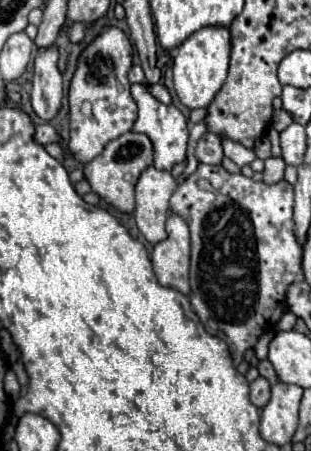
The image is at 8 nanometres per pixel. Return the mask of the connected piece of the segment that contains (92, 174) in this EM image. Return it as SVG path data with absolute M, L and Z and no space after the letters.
M129 131L129 133L123 133L121 137L113 139L111 143L107 143L103 153L85 165L83 173L85 173L85 179L91 183L93 191L101 199L111 203L119 211L133 213L133 207L135 207L133 187L135 187L141 171L145 167L149 167L151 163L153 163L153 145L151 145L151 139L147 139L147 135L143 135L143 133Z

